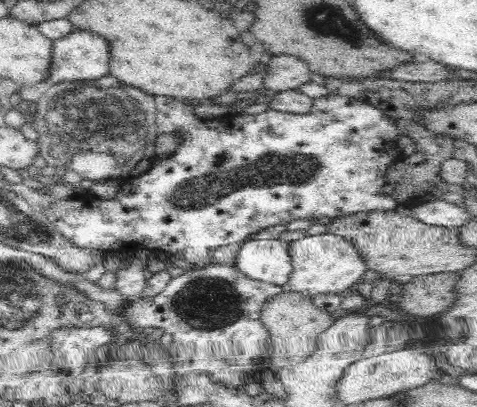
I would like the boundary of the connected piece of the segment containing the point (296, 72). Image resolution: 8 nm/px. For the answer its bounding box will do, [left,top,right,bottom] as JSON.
[264,55,312,92]

